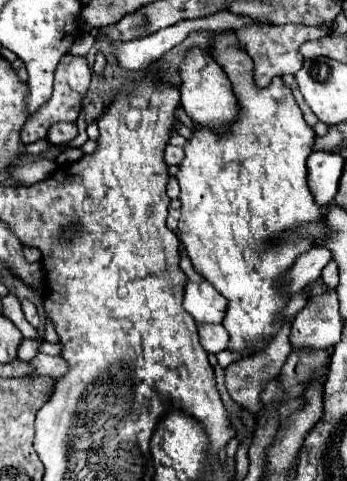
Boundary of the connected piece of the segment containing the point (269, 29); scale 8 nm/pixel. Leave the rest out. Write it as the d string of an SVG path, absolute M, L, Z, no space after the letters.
M249 24L239 30L235 30L239 46L251 56L255 68L253 68L253 80L259 88L267 88L275 76L295 74L301 68L301 54L299 46L313 38L323 38L331 30L327 26L303 26L303 24Z

